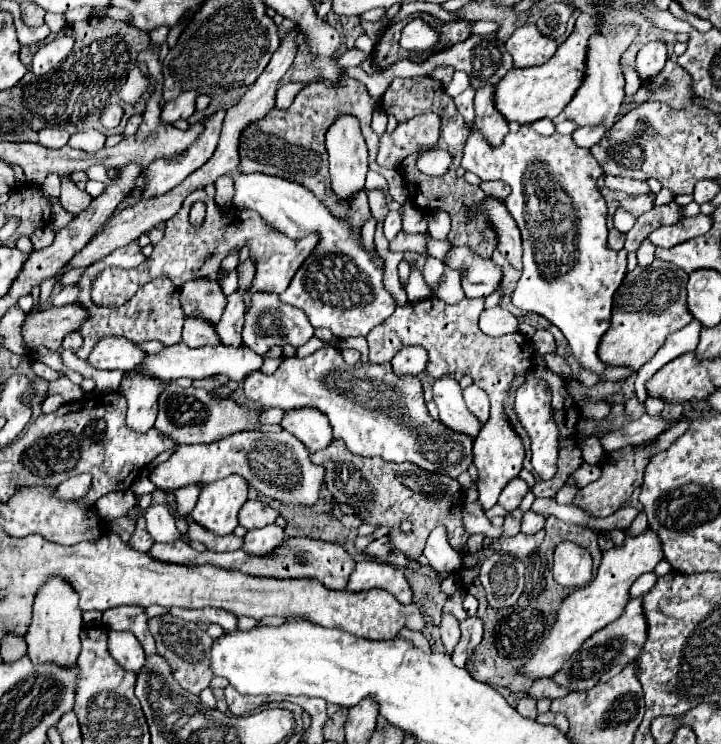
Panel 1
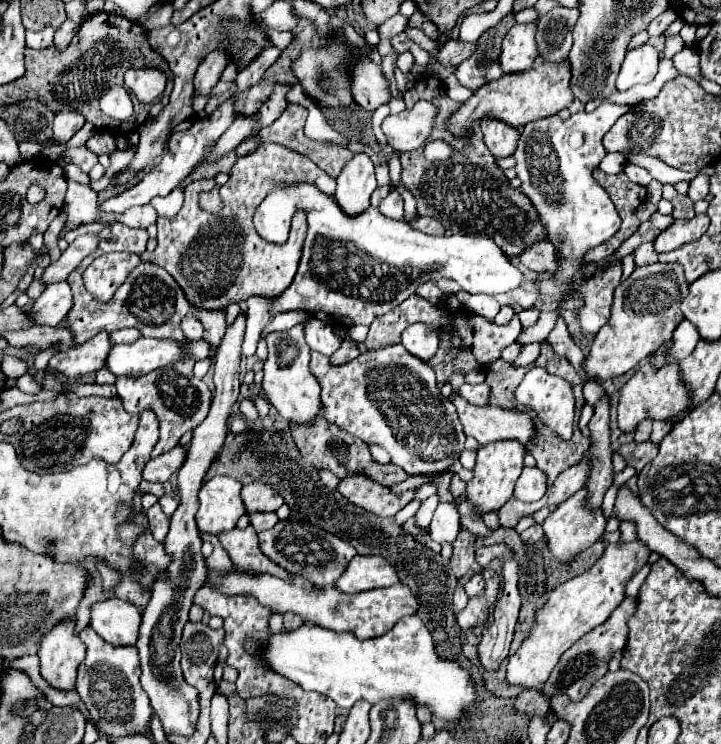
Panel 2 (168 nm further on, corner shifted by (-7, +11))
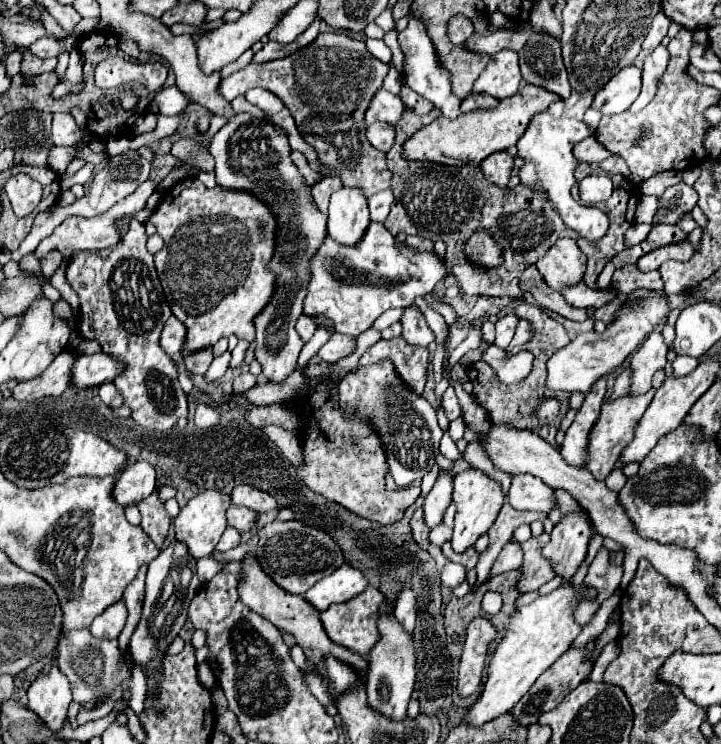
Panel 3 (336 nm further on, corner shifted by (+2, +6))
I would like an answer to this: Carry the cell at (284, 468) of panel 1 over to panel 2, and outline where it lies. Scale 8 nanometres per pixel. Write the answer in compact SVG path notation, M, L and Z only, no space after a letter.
M177 445L173 447L169 453L163 453L161 457L157 459L151 459L145 467L143 467L143 473L141 477L145 481L157 481L157 483L165 483L167 477L171 477L175 471L181 469L183 461L185 461L185 447Z

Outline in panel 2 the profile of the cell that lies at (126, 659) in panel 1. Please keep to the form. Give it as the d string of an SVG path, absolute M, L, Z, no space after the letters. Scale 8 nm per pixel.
M109 599L93 607L91 627L111 645L135 645L141 611L129 601Z

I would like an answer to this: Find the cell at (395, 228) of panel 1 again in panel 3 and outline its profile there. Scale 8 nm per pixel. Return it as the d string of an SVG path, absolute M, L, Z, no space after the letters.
M384 190L372 198L368 198L368 208L370 208L370 218L374 222L384 222L386 216L390 214L390 208L392 208L392 202L394 202L394 194L392 190Z

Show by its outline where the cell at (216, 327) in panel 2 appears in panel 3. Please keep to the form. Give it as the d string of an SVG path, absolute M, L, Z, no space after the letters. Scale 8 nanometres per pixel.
M206 346L204 350L196 350L196 352L184 356L186 370L192 374L204 374L208 370L210 362L212 362L212 346Z

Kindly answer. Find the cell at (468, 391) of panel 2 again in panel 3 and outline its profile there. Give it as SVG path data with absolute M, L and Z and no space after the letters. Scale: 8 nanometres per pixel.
M448 386L448 390L444 392L444 410L446 410L448 420L456 420L462 416L462 406L460 406L458 396L454 394L452 386Z

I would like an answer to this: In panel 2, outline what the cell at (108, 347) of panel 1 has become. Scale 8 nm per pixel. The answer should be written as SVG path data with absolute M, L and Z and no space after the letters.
M99 333L89 339L85 345L77 345L71 349L63 349L53 355L47 365L47 371L55 371L65 379L75 379L93 371L99 371L105 365L105 359L111 351L109 333Z

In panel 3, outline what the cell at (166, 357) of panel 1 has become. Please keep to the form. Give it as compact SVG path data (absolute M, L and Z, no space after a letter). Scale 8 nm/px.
M96 352L92 356L78 356L76 366L72 368L72 384L78 388L100 386L104 382L114 382L120 374L124 374L126 366L112 354Z

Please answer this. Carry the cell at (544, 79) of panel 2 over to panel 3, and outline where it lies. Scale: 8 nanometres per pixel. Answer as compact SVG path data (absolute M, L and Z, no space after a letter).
M526 84L514 96L500 100L496 108L472 110L468 114L460 114L460 118L454 118L454 120L440 116L434 122L430 122L428 126L420 128L412 138L408 138L408 142L404 144L404 158L430 160L430 162L450 164L450 166L464 164L464 162L480 164L488 154L514 146L520 140L520 136L524 134L524 130L528 128L530 120L536 114L548 110L548 106L558 100L562 100L558 94L542 90L540 86Z

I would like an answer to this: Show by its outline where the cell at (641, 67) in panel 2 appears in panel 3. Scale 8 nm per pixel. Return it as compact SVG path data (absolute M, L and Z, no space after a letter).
M626 66L616 76L612 76L602 90L596 94L592 108L602 114L620 114L624 112L640 94L640 68Z

